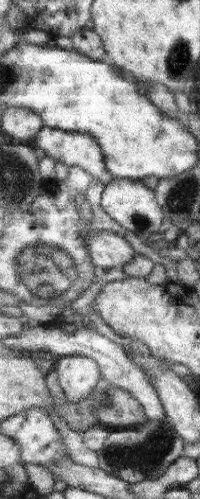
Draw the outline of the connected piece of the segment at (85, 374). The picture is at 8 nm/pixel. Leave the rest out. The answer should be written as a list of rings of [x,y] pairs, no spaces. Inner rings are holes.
[[[83,354],[62,357],[57,367],[59,381],[67,397],[75,402],[90,398],[98,390],[104,370],[97,358]]]

